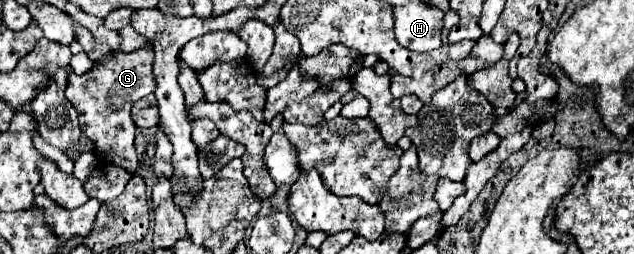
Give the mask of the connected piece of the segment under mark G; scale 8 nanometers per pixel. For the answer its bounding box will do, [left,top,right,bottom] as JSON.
[67,41,155,171]

